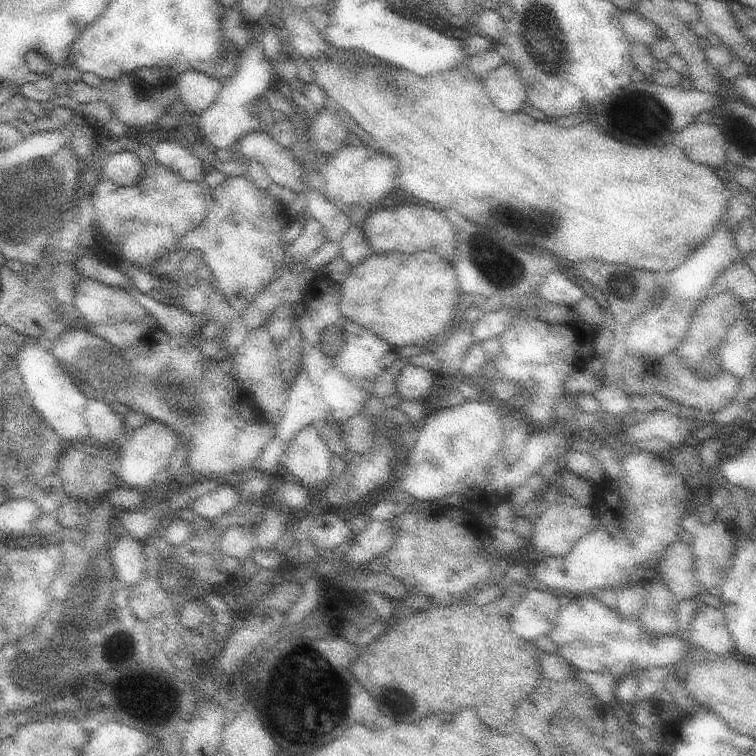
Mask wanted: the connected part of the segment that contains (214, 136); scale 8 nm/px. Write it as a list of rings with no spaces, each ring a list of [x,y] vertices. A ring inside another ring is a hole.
[[[257,40],[249,42],[243,50],[241,50],[241,58],[237,62],[237,72],[233,72],[233,76],[229,76],[225,82],[221,82],[221,90],[217,100],[197,118],[199,120],[199,130],[201,130],[201,140],[217,150],[217,148],[235,148],[237,142],[251,134],[251,132],[263,132],[267,130],[263,120],[255,114],[251,114],[249,106],[253,102],[263,100],[263,94],[273,88],[277,84],[275,80],[275,70],[271,66],[271,62],[267,60],[267,56],[263,54],[263,48]]]

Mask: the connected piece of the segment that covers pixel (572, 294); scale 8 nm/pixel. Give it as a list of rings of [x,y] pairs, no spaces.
[[[551,272],[537,286],[537,290],[535,290],[533,296],[541,298],[547,304],[563,304],[563,306],[573,308],[583,298],[583,292],[581,292],[581,288],[577,288],[577,284],[573,284],[571,280],[567,280],[559,272]]]

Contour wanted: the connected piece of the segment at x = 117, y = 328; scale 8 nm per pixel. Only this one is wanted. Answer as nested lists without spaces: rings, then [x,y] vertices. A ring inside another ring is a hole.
[[[149,316],[147,320],[141,320],[141,322],[135,320],[135,322],[95,324],[93,326],[93,334],[97,334],[99,338],[111,342],[115,348],[125,350],[131,344],[137,344],[137,340],[141,340],[143,336],[147,336],[153,326],[155,326],[155,318]]]

